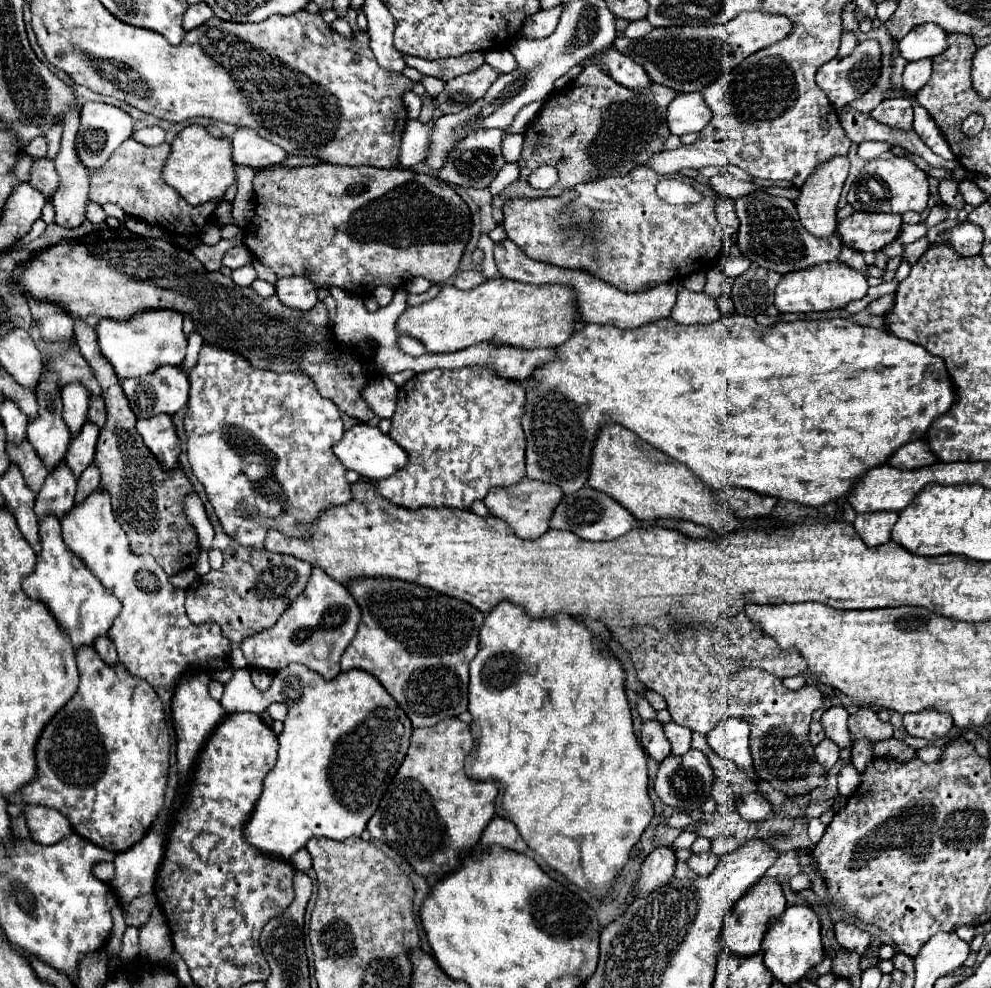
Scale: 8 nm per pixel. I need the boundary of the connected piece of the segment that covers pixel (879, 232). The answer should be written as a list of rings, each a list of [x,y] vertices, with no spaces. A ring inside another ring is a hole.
[[[855,211],[837,223],[843,243],[855,251],[879,251],[897,239],[901,231],[901,215],[879,215]]]

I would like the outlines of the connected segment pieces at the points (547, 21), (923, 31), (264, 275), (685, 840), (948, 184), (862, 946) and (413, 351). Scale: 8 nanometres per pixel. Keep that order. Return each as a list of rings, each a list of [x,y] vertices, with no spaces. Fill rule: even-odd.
[[[557,5],[553,9],[533,13],[531,17],[527,17],[523,21],[519,35],[523,39],[543,39],[543,37],[547,37],[557,27],[559,17],[561,17],[561,9],[563,9],[563,5]]]
[[[935,23],[919,25],[899,41],[899,55],[907,61],[933,59],[947,49],[947,37],[949,33]]]
[[[251,255],[251,259],[253,259],[253,267],[255,267],[255,271],[257,271],[257,275],[259,275],[259,279],[263,279],[263,281],[269,281],[269,283],[273,283],[275,285],[275,281],[277,281],[277,275],[269,269],[269,267],[265,267],[257,257],[253,257]]]
[[[683,831],[683,833],[675,839],[673,849],[685,849],[685,851],[689,851],[695,839],[697,839],[697,833],[695,833],[695,831]]]
[[[941,181],[939,183],[939,197],[947,207],[953,207],[953,209],[961,209],[965,205],[965,201],[959,193],[957,181]]]
[[[845,921],[835,923],[835,937],[841,947],[845,947],[847,951],[859,953],[859,955],[865,953],[865,949],[869,947],[869,941],[871,941],[871,935],[867,931],[861,931],[853,923],[845,923]]]
[[[406,335],[399,337],[398,344],[400,349],[403,349],[405,353],[409,353],[409,355],[413,355],[413,357],[419,357],[419,355],[423,355],[427,351],[420,341]]]

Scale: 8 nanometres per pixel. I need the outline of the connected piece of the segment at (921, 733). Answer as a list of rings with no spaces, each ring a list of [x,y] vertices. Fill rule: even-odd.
[[[925,709],[925,713],[903,715],[903,727],[911,737],[937,741],[953,729],[953,719],[949,717],[949,713],[941,713],[937,709]]]

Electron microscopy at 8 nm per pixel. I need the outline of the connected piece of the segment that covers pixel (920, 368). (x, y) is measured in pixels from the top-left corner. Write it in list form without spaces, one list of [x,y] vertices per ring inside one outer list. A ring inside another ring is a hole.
[[[737,313],[725,315],[719,321],[709,323],[709,325],[677,325],[671,319],[661,319],[657,323],[643,325],[637,329],[617,329],[609,325],[585,323],[585,327],[577,331],[577,341],[567,341],[555,347],[555,359],[545,363],[543,367],[537,367],[529,375],[531,379],[537,381],[537,385],[527,387],[525,413],[523,413],[523,431],[527,435],[527,477],[555,483],[565,491],[565,497],[555,509],[553,519],[551,519],[553,529],[565,529],[589,541],[611,541],[611,539],[625,535],[631,529],[637,529],[639,521],[629,511],[625,511],[621,503],[617,503],[615,499],[609,499],[605,493],[593,487],[585,487],[589,479],[593,441],[597,439],[603,425],[619,423],[621,427],[627,427],[629,431],[637,433],[643,441],[651,443],[655,449],[687,465],[711,489],[721,491],[733,485],[733,487],[751,489],[761,495],[771,495],[777,499],[821,507],[825,503],[843,499],[851,491],[859,475],[867,473],[873,467],[887,463],[891,453],[899,449],[901,445],[923,439],[931,423],[943,413],[947,413],[947,409],[955,401],[955,389],[941,361],[943,361],[941,357],[929,355],[929,351],[925,351],[921,345],[899,339],[889,331],[863,327],[841,317],[819,319],[819,321],[795,321],[795,323],[783,323],[783,325],[769,325],[769,327],[759,325],[755,323],[755,319],[747,315],[737,315]]]

